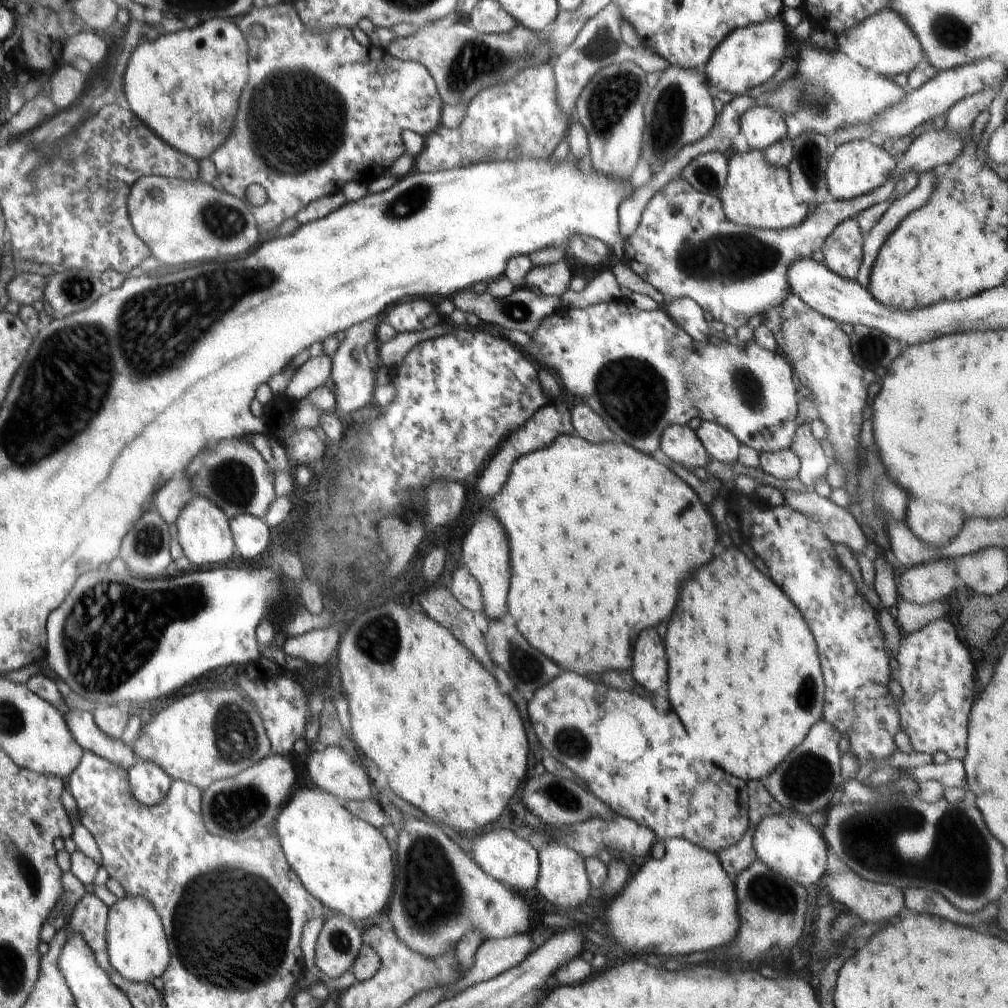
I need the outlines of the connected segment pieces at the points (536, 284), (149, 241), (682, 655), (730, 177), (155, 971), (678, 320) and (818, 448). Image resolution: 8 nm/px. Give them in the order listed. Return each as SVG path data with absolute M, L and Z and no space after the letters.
M567 257L551 265L533 266L524 278L524 287L538 288L546 296L561 296L569 287L573 278Z
M146 175L129 194L129 221L159 265L180 266L228 260L254 250L260 239L248 203L201 180Z
M728 548L720 558L712 558L710 564L706 564L702 570L696 570L692 574L692 578L686 580L686 586L682 586L680 602L676 608L678 608L678 612L670 620L670 626L668 626L666 638L664 638L666 654L668 654L668 700L670 700L670 704L674 706L686 732L700 746L704 744L704 750L708 750L706 752L708 756L710 756L710 740L712 740L712 756L714 756L714 764L718 764L718 768L728 768L728 774L732 774L744 782L764 781L794 748L804 742L810 727L822 719L825 686L812 630L808 628L806 620L802 618L802 612L798 610L798 606L768 576L764 576L760 570L756 570L756 566L738 548Z
M764 150L734 151L728 161L727 177L719 199L730 222L760 229L784 230L795 227L806 220L809 212L807 204L796 202L787 168L768 164Z
M126 895L109 908L106 944L109 947L112 970L130 982L158 984L170 962L162 918L158 916L154 904L144 896Z
M688 296L676 298L676 300L672 300L672 302L668 302L668 305L662 307L672 317L672 320L698 344L706 344L706 338L714 332L710 323L704 318L702 308Z
M810 421L798 425L790 447L800 460L797 479L806 488L814 490L816 480L826 476L830 460L818 440L812 435L811 426Z

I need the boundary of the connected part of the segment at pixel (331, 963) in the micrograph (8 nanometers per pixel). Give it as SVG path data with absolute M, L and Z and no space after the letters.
M327 914L315 945L314 964L324 976L336 979L351 968L363 945L362 931L348 916Z

